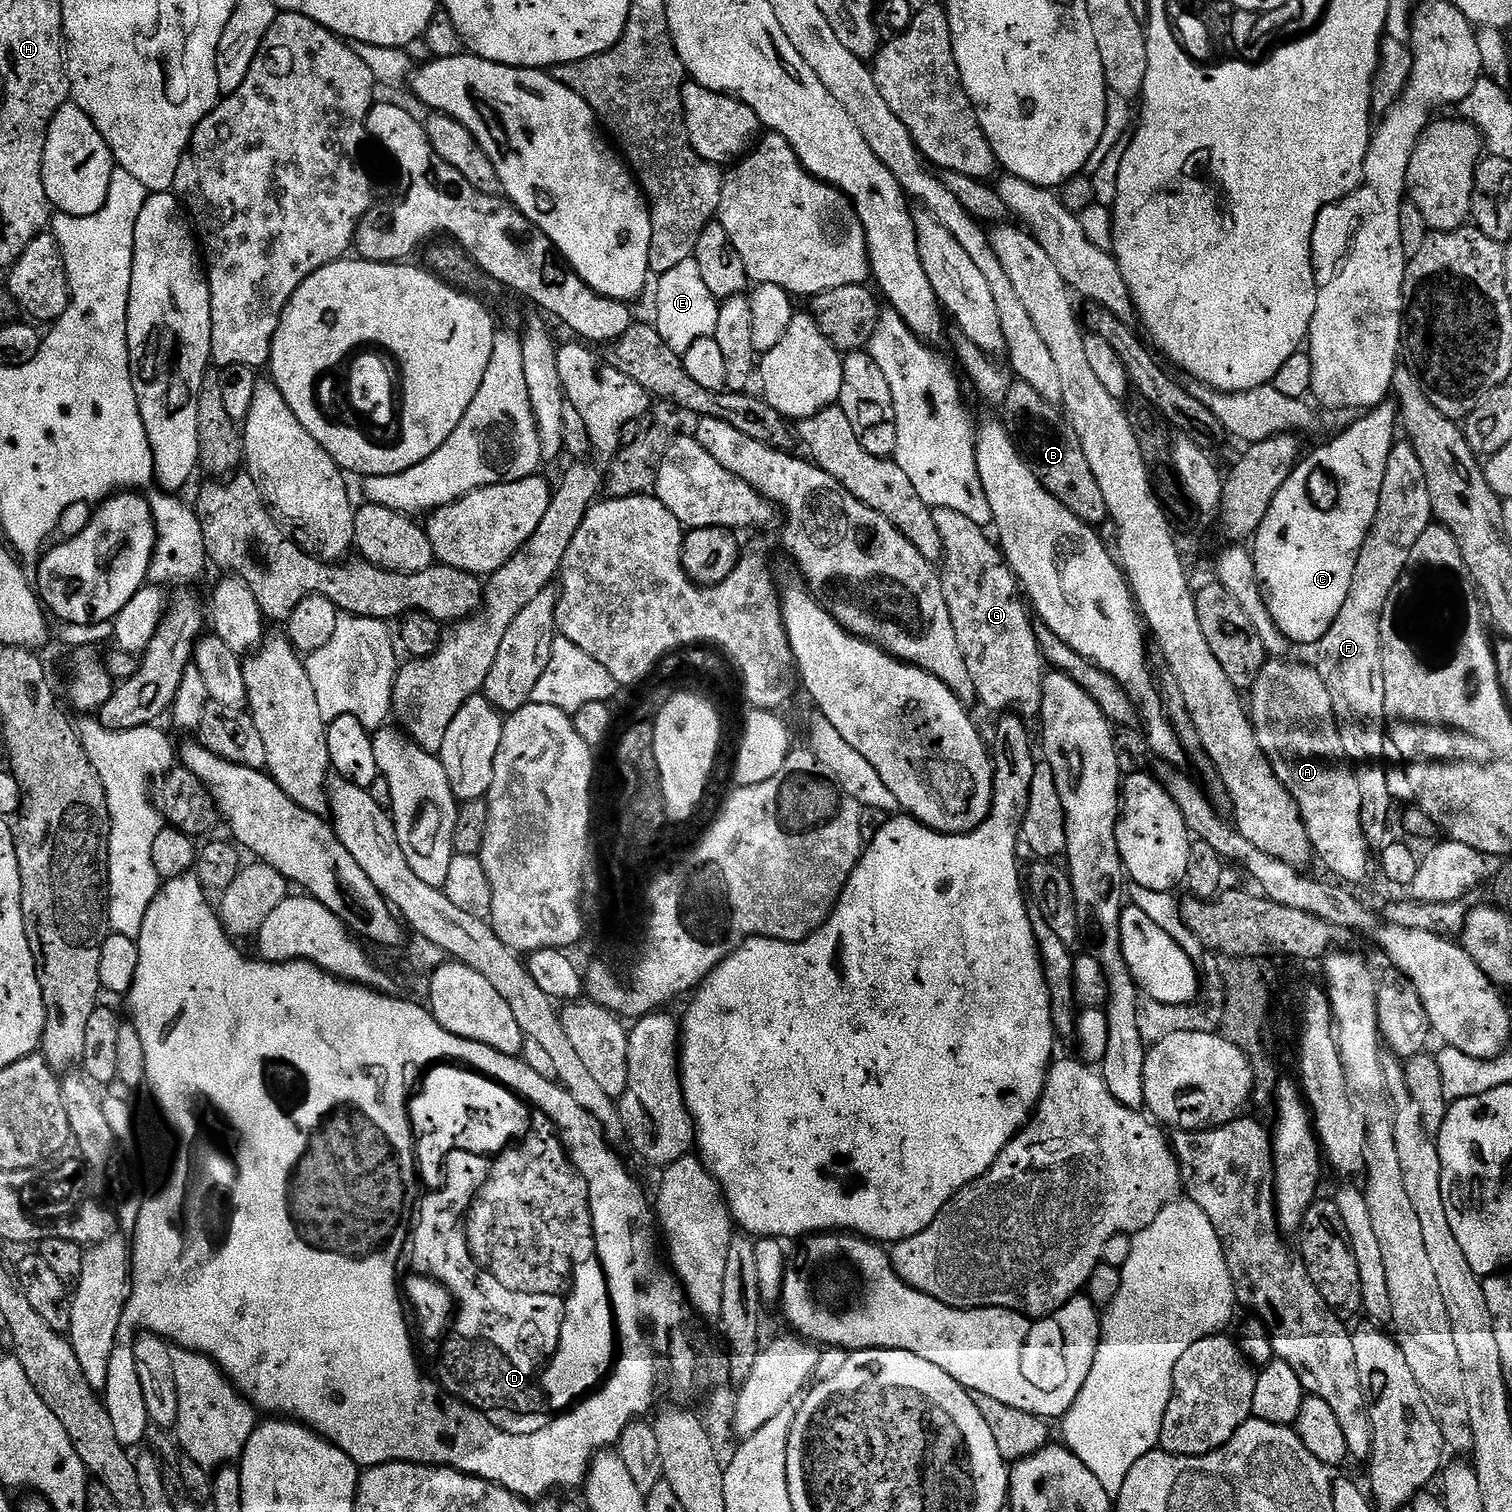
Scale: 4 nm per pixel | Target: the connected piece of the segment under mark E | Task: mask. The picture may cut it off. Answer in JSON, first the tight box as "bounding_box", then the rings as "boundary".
{"bounding_box":[654,258,721,354],"boundary":[[[695,258],[686,262],[678,262],[674,270],[659,273],[656,284],[656,320],[654,326],[658,334],[662,334],[662,342],[670,346],[670,350],[683,354],[707,336],[715,337],[718,326],[718,310],[721,301],[710,294],[706,281],[702,279],[702,270],[698,270]]]}

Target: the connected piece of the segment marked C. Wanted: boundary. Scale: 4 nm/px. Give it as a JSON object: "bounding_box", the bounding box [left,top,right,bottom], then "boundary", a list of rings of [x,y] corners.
{"bounding_box":[1251,402,1398,646],"boundary":[[[1385,402],[1376,405],[1367,414],[1361,416],[1364,417],[1354,421],[1341,436],[1336,436],[1329,444],[1314,449],[1309,456],[1307,453],[1297,463],[1290,478],[1286,478],[1282,490],[1278,490],[1278,494],[1274,494],[1274,502],[1270,502],[1270,510],[1266,510],[1266,518],[1262,518],[1262,526],[1256,531],[1254,537],[1256,548],[1251,549],[1252,561],[1256,567],[1256,577],[1260,583],[1262,598],[1266,602],[1266,610],[1270,610],[1278,630],[1282,630],[1282,634],[1286,634],[1286,638],[1296,646],[1300,646],[1300,644],[1314,646],[1324,637],[1326,630],[1330,630],[1330,626],[1334,626],[1334,618],[1338,618],[1338,610],[1342,610],[1342,602],[1346,602],[1346,594],[1350,594],[1350,582],[1354,582],[1354,566],[1358,566],[1358,554],[1362,550],[1362,542],[1366,542],[1366,534],[1374,522],[1374,514],[1378,514],[1378,494],[1382,494],[1382,478],[1386,474],[1386,462],[1390,458],[1393,444],[1398,440],[1398,409],[1395,403]]]}

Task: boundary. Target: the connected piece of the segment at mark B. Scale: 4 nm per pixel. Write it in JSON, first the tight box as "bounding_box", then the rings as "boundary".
{"bounding_box":[1002,380,1107,526],"boundary":[[[1021,380],[1009,383],[1002,411],[1002,423],[1009,438],[1016,443],[1020,457],[1028,463],[1034,478],[1042,482],[1045,490],[1054,494],[1054,498],[1084,524],[1100,526],[1103,520],[1107,521],[1106,498],[1102,498],[1098,478],[1094,478],[1094,470],[1090,470],[1090,462],[1086,462],[1086,454],[1082,454],[1082,442],[1078,442],[1078,434],[1068,425],[1063,411],[1046,402],[1034,386],[1026,386]]]}

